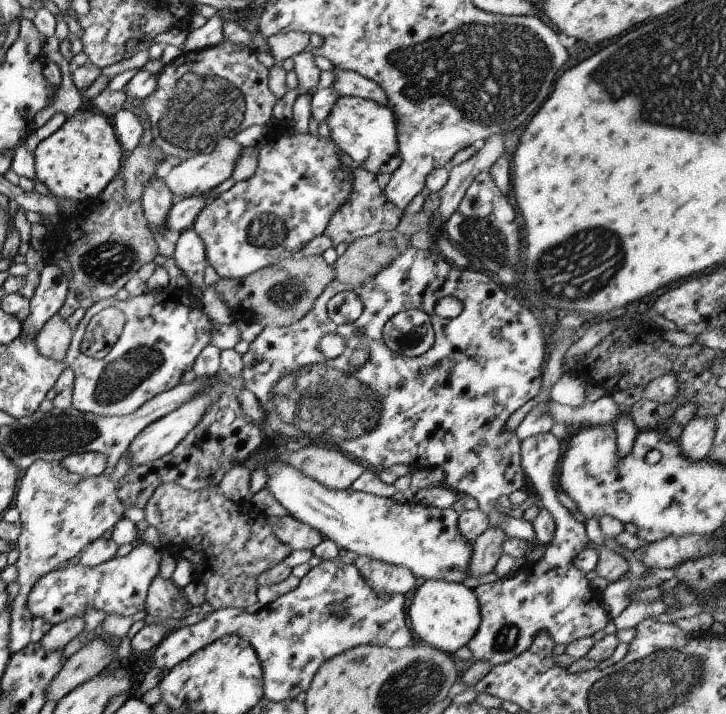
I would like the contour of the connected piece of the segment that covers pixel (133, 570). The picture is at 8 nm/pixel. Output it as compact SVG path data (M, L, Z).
M137 542L124 557L113 557L94 567L74 566L53 569L34 582L26 605L32 618L43 617L51 626L66 618L82 617L86 606L93 606L106 614L130 616L144 610L146 592L158 574L160 550L151 544Z

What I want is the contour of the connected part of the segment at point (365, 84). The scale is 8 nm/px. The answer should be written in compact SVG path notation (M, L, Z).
M333 68L334 80L331 87L338 95L361 97L377 101L380 105L387 105L385 93L377 86L376 82L361 76L358 72Z

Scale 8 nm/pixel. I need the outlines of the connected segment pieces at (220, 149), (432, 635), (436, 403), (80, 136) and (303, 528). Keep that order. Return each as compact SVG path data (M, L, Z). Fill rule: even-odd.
M222 136L217 138L217 144L214 149L208 154L197 153L195 156L181 161L180 164L171 168L171 171L164 177L163 182L171 191L172 202L179 202L185 197L195 197L206 191L211 191L218 184L227 180L233 172L237 160L241 156L241 145L235 138Z
M425 579L418 585L407 608L407 618L418 640L450 655L465 646L481 622L476 594L462 583Z
M409 246L403 251L403 254L394 258L387 267L381 269L374 277L371 277L358 287L352 287L339 282L337 279L333 279L316 298L314 305L297 322L286 327L263 327L261 333L249 343L247 351L241 355L243 365L241 376L243 378L244 388L255 395L255 398L265 411L265 419L261 427L264 429L266 439L275 433L288 436L289 439L296 439L300 446L308 445L309 443L317 443L318 445L326 447L341 448L350 458L354 458L365 467L375 471L386 469L388 466L393 466L393 464L405 464L410 470L420 468L430 469L431 467L439 468L444 474L443 483L445 482L449 489L460 496L471 496L473 500L477 501L476 508L481 509L481 512L487 515L488 526L499 527L507 537L515 537L525 542L536 542L536 548L523 557L526 560L527 567L543 554L546 545L539 544L539 542L535 540L532 526L527 521L497 512L493 504L496 503L497 498L502 494L508 495L514 490L519 490L524 485L525 476L520 463L520 440L516 437L515 431L505 430L504 424L507 418L509 418L519 406L523 406L527 400L538 394L539 388L541 388L540 375L544 367L543 360L546 355L546 347L545 340L543 339L543 332L541 331L539 322L535 319L535 316L533 316L533 313L531 313L527 307L520 305L517 300L507 296L498 283L492 282L485 274L464 270L464 268L458 268L452 265L433 248L421 250ZM341 291L353 291L361 301L362 311L355 322L337 326L334 325L327 316L326 304L334 294L340 293ZM443 296L453 296L453 298L457 298L459 302L462 302L462 309L457 317L446 320L446 318L441 318L433 313L435 302L437 302L439 298L443 298ZM407 309L419 309L430 316L430 323L434 330L434 343L431 345L431 348L429 348L427 352L421 354L421 356L405 358L404 356L391 352L389 348L386 348L382 339L381 329L385 322L399 311ZM355 328L363 328L364 333L361 336L352 335L351 331L355 330ZM327 333L337 333L341 338L344 338L345 349L333 360L327 360L317 348L319 339L322 335ZM364 341L368 349L368 358L363 364L353 368L349 364L348 358L353 348L358 347L358 344Z
M80 108L72 116L68 116L57 130L40 141L32 155L35 179L45 185L48 194L77 203L94 199L101 193L105 186L111 182L111 179L118 175L122 159L125 156L113 132L111 120L101 112L97 114L97 112Z
M291 515L266 518L266 521L273 527L278 540L289 545L291 550L312 550L325 539L318 530Z

